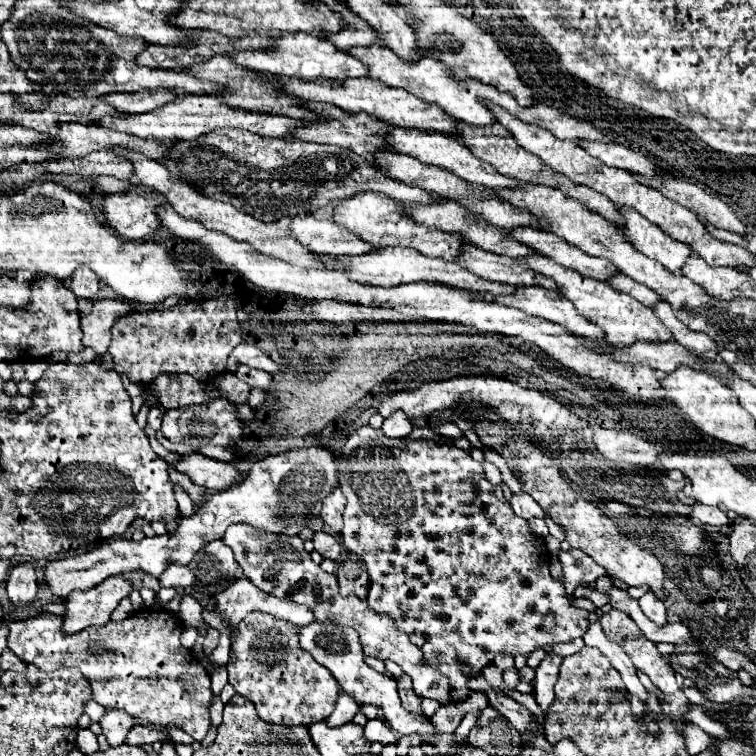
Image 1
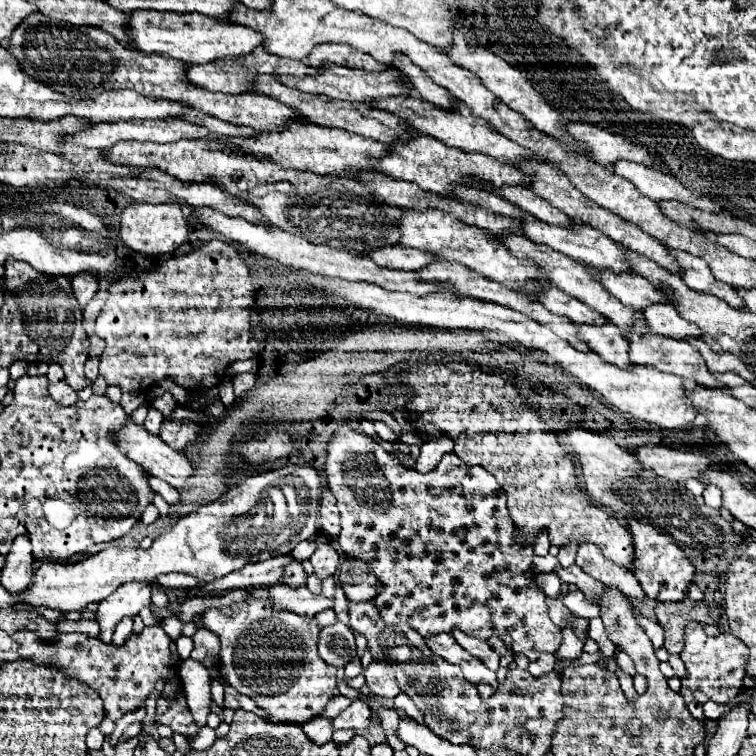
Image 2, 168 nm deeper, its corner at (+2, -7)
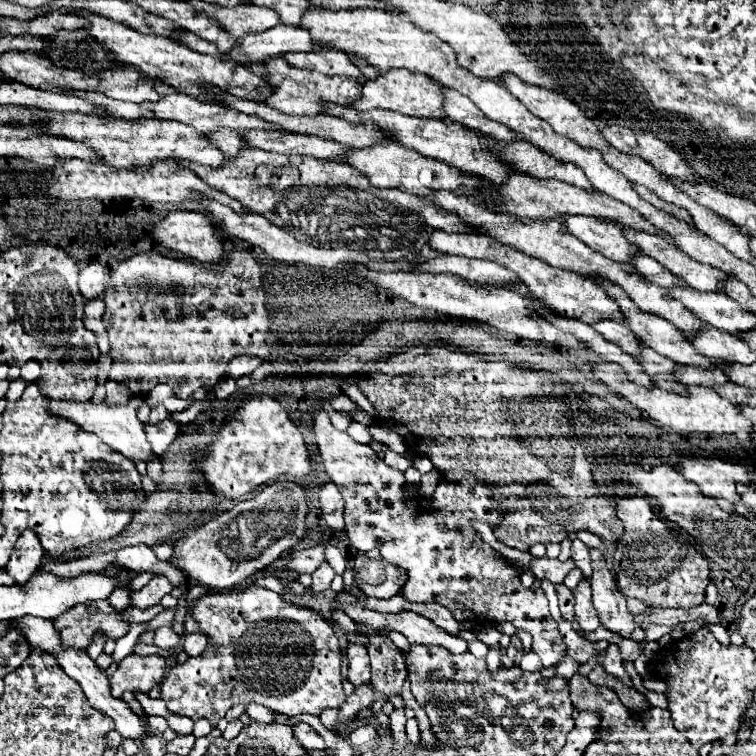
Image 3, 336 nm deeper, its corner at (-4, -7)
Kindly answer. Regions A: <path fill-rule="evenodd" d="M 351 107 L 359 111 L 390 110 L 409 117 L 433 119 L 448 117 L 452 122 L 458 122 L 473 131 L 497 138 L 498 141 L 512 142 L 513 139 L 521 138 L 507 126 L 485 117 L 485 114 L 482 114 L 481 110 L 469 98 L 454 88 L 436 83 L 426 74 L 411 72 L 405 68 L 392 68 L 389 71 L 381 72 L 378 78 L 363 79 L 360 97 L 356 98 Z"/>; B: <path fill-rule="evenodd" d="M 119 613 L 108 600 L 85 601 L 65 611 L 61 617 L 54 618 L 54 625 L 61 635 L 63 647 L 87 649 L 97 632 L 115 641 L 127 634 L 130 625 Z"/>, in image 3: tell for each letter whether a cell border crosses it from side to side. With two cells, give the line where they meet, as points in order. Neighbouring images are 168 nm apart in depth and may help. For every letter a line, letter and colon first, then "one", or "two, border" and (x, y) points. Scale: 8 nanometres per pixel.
A: two, border (438, 84), (443, 93), (442, 106), (446, 116)
B: one

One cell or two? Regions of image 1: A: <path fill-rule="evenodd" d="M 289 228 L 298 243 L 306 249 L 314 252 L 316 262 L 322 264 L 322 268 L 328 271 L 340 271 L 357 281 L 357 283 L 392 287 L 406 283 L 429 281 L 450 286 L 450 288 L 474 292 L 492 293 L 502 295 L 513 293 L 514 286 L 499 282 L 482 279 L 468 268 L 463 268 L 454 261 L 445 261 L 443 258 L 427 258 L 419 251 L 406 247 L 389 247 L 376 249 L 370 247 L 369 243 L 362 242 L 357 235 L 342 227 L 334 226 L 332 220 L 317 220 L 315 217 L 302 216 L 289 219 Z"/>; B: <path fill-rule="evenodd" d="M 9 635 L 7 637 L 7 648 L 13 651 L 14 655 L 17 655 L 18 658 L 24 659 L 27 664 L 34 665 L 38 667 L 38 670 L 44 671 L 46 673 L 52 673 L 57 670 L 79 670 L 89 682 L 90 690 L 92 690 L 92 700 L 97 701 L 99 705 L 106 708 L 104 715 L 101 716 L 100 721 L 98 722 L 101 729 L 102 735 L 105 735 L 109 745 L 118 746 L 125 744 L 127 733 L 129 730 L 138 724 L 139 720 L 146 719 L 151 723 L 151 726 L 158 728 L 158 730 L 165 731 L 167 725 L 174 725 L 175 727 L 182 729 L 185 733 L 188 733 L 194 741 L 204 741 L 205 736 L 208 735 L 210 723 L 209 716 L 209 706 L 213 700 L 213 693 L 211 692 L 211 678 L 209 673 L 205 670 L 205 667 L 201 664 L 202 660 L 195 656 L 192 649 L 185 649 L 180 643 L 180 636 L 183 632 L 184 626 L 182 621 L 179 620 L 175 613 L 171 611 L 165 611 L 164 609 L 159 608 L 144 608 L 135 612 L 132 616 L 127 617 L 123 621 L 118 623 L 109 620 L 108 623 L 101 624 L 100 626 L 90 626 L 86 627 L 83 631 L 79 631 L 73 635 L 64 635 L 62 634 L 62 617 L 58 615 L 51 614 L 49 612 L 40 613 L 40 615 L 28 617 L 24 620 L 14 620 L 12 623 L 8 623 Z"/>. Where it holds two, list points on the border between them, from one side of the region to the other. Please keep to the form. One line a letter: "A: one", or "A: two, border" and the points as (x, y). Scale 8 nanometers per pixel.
A: two, border (373, 250), (361, 254), (317, 253), (315, 255)
B: two, border (106, 710), (121, 708), (138, 721)

